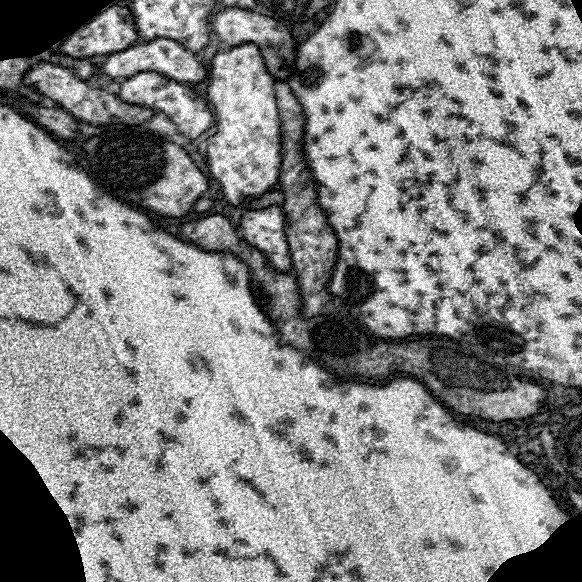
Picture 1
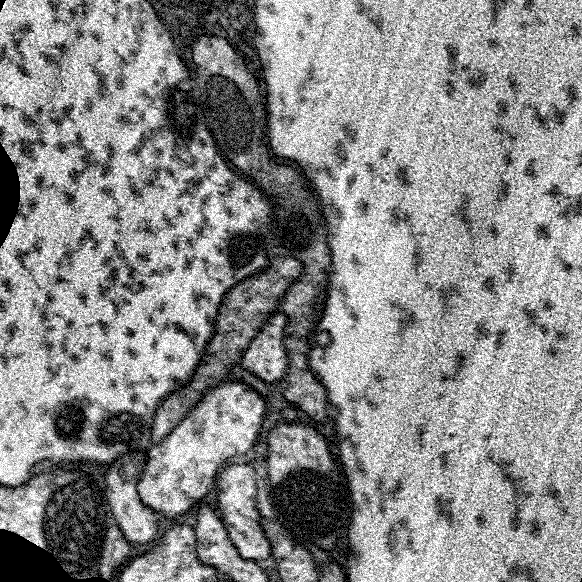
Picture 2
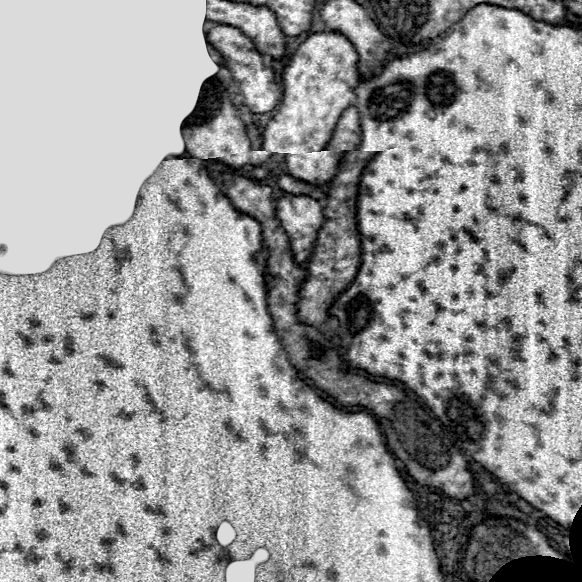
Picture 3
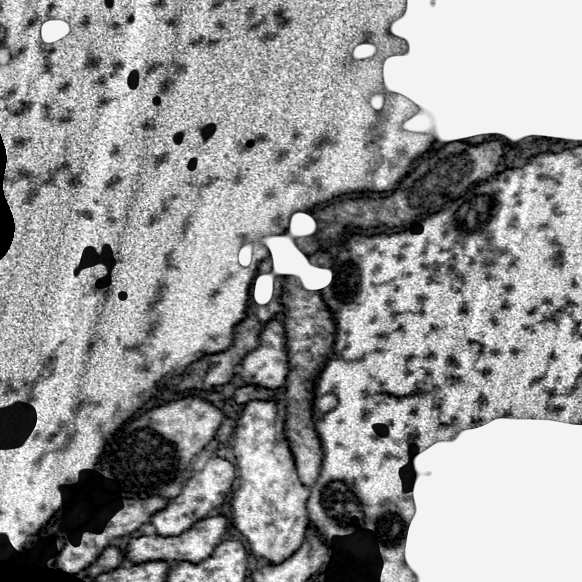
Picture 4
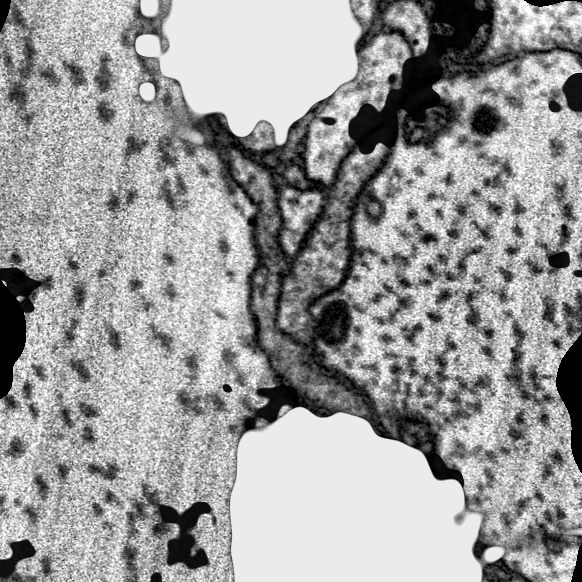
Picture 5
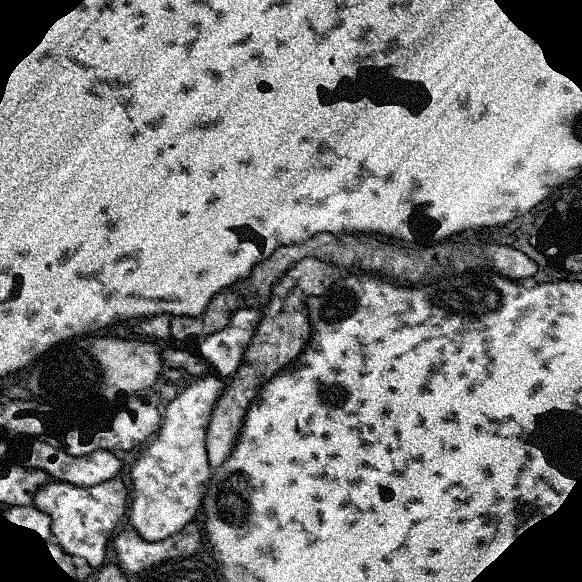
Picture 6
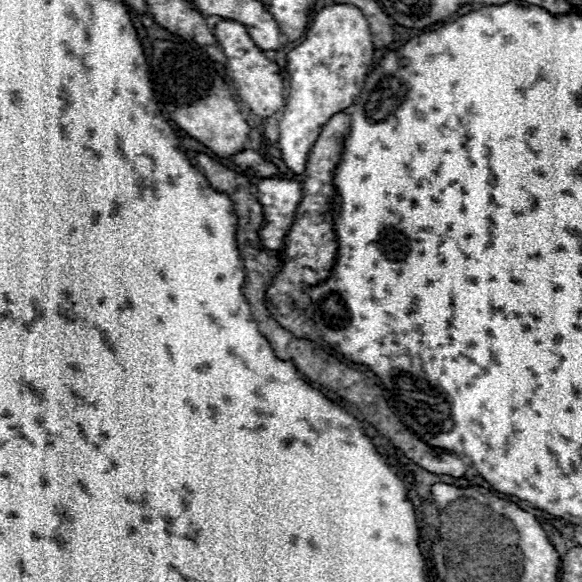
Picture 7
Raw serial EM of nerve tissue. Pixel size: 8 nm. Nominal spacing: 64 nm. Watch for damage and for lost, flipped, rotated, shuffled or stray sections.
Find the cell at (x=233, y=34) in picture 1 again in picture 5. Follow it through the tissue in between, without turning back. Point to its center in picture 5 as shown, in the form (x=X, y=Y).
(x=407, y=15)

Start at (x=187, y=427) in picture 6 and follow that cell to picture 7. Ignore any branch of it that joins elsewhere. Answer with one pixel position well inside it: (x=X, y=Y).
(x=326, y=74)

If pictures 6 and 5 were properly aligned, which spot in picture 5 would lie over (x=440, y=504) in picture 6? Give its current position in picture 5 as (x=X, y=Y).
(x=551, y=283)

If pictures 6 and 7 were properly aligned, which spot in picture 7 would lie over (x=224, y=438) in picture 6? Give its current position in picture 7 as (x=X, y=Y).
(x=341, y=138)

